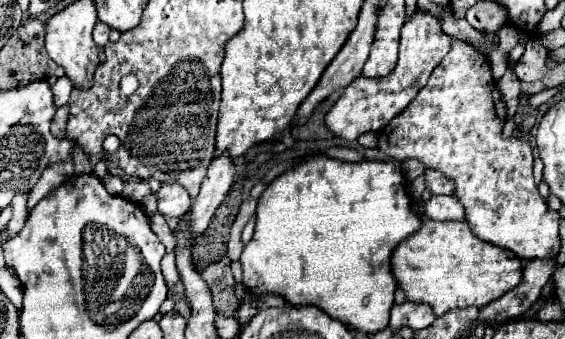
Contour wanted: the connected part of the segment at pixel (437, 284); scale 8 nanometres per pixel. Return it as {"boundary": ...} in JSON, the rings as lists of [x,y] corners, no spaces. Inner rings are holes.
{"boundary":[[[424,217],[422,227],[408,235],[392,253],[392,269],[408,301],[426,303],[434,307],[436,317],[442,317],[450,309],[480,309],[502,297],[520,285],[524,267],[512,251],[476,239],[466,221],[436,223]]]}

